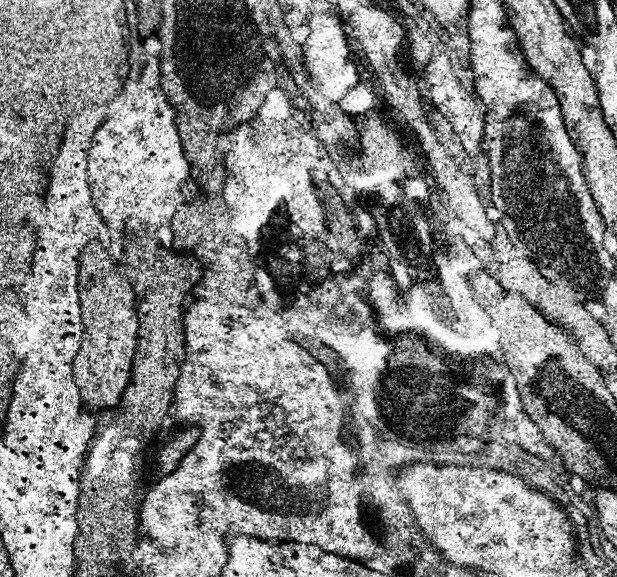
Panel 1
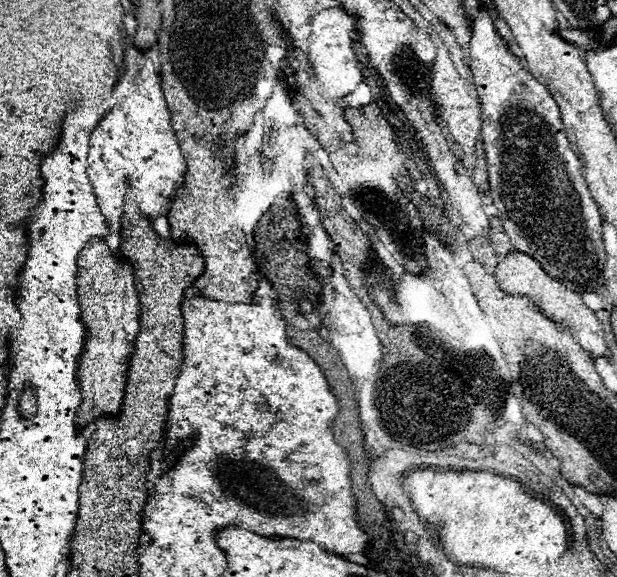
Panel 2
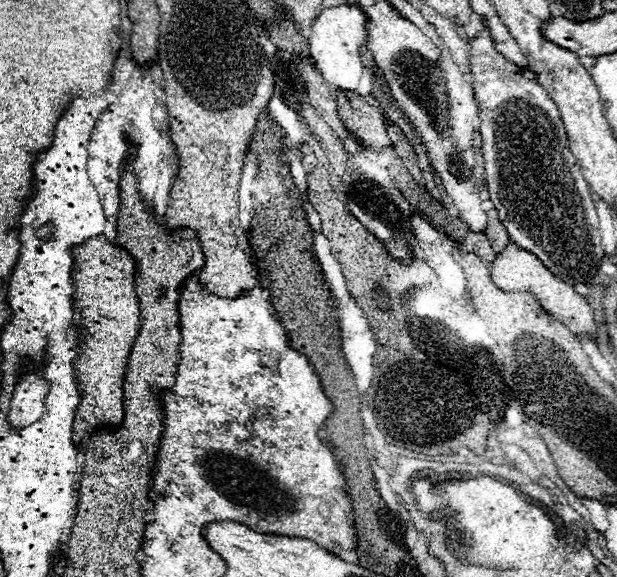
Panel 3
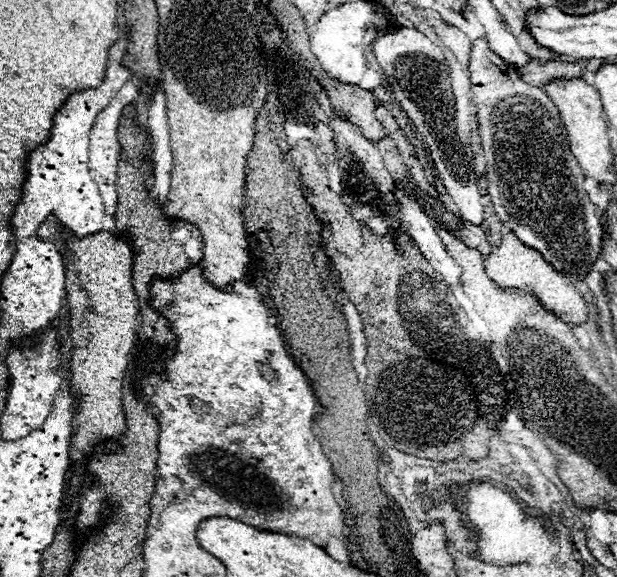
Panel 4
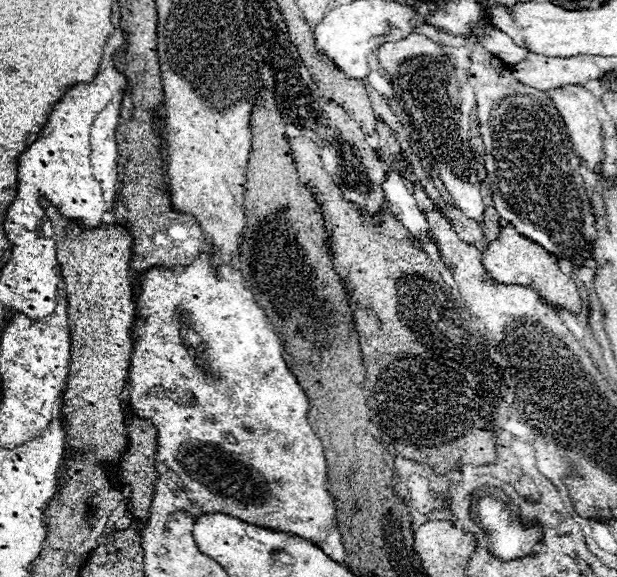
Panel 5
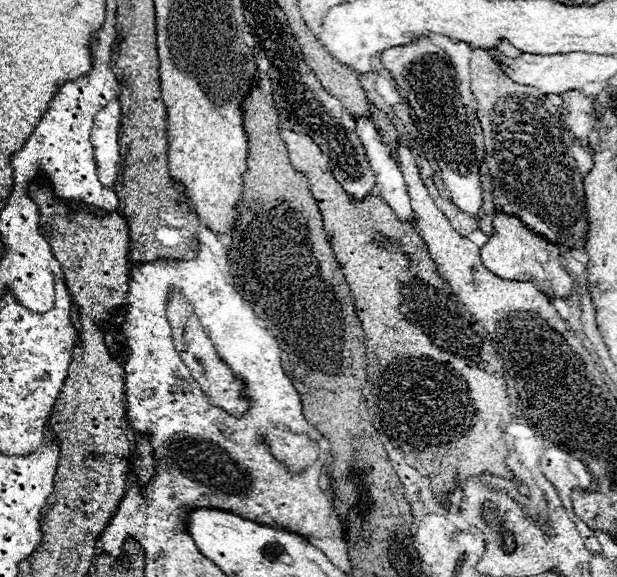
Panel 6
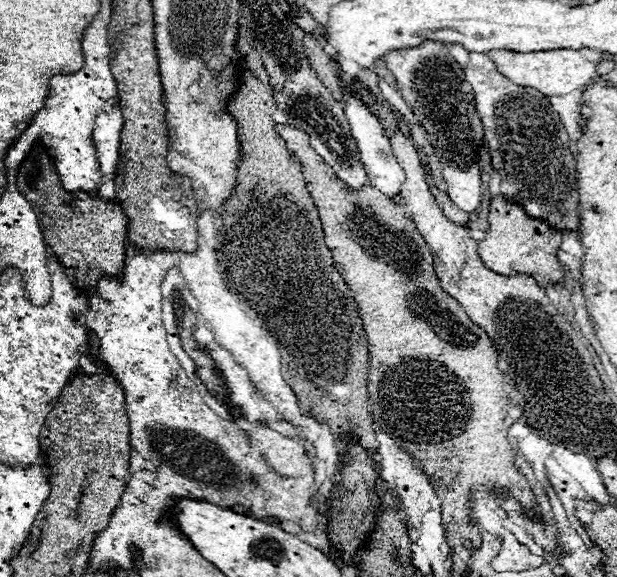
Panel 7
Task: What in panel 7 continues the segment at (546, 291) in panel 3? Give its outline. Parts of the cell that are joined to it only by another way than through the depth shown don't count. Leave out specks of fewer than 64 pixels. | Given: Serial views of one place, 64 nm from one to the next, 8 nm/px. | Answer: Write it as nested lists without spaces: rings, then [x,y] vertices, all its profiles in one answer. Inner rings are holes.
[[[494,196],[488,212],[488,228],[484,240],[478,242],[478,254],[486,268],[498,274],[530,274],[538,284],[558,282],[564,278],[560,262],[556,260],[556,250],[560,246],[562,232],[550,228],[544,220],[530,218],[524,208],[516,202],[506,202],[504,196]]]

